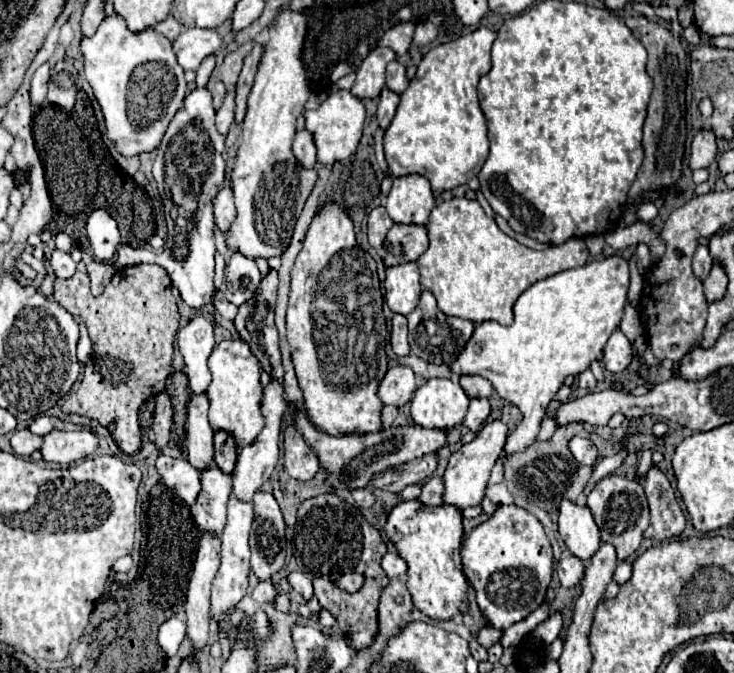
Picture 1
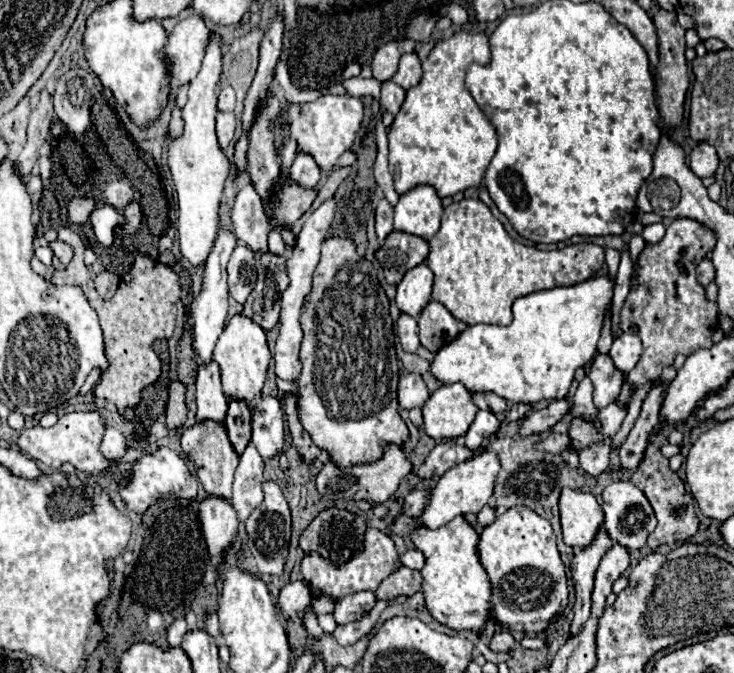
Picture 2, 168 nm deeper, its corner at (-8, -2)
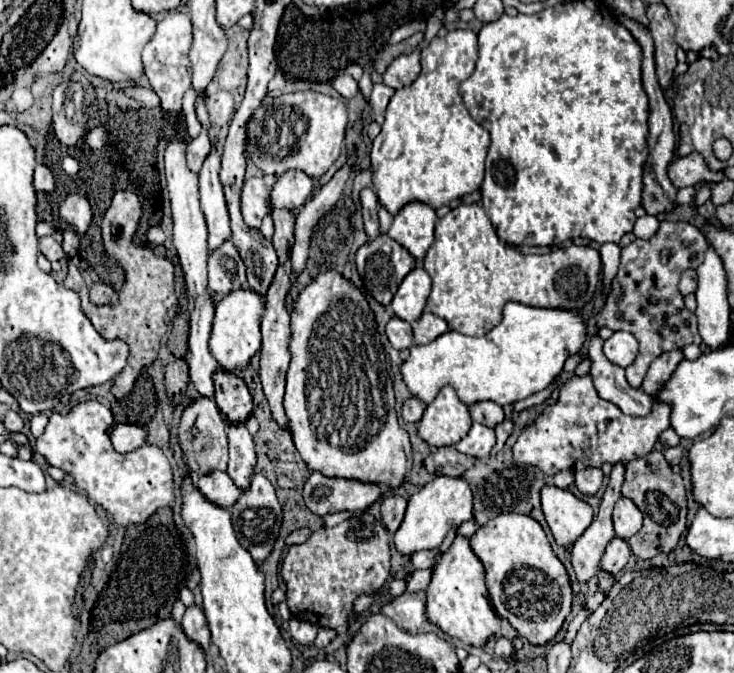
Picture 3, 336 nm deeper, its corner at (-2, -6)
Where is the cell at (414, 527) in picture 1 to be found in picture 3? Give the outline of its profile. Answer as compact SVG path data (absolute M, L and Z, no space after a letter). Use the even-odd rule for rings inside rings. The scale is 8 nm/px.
M457 535L445 553L437 553L431 567L431 583L427 587L427 619L437 625L443 633L461 639L467 645L481 645L499 631L499 617L491 609L489 595L485 589L483 563L473 553L469 539Z

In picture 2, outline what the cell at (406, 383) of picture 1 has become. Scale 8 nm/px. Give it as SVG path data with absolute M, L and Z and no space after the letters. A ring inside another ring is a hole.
M407 373L399 379L399 405L403 409L409 411L415 407L423 407L427 399L429 399L429 391L419 375Z

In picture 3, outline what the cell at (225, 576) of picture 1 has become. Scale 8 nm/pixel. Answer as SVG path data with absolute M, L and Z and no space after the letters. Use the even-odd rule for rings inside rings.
M227 425L229 437L229 469L227 475L233 479L235 487L247 491L251 485L251 475L255 469L255 445L253 437L247 433L245 425Z

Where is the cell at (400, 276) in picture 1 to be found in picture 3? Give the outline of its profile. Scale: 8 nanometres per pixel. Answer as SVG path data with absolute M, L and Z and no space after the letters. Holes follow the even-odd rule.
M417 265L399 285L391 301L391 309L399 319L411 323L423 313L429 293L431 293L431 277L421 265Z

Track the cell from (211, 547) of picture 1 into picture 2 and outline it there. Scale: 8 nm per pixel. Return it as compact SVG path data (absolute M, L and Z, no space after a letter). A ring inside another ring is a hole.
M205 497L199 503L199 519L205 533L205 541L213 555L215 567L221 563L223 551L237 537L237 511L231 501L223 497Z

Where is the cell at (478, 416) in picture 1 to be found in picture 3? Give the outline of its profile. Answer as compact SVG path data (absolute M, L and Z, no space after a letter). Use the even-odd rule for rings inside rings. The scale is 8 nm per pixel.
M473 423L471 431L455 445L461 453L473 455L473 457L487 457L491 449L495 447L495 431L487 425Z

